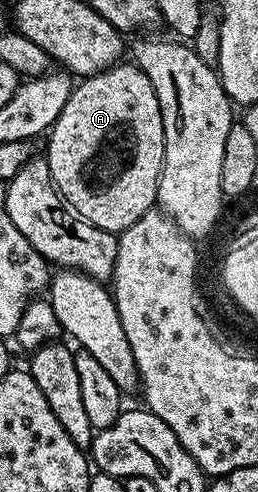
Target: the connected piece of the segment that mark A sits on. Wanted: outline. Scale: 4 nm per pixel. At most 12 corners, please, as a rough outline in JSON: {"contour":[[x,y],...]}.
{"contour":[[134,63],[76,83],[45,157],[118,234],[156,207],[163,119]]}

